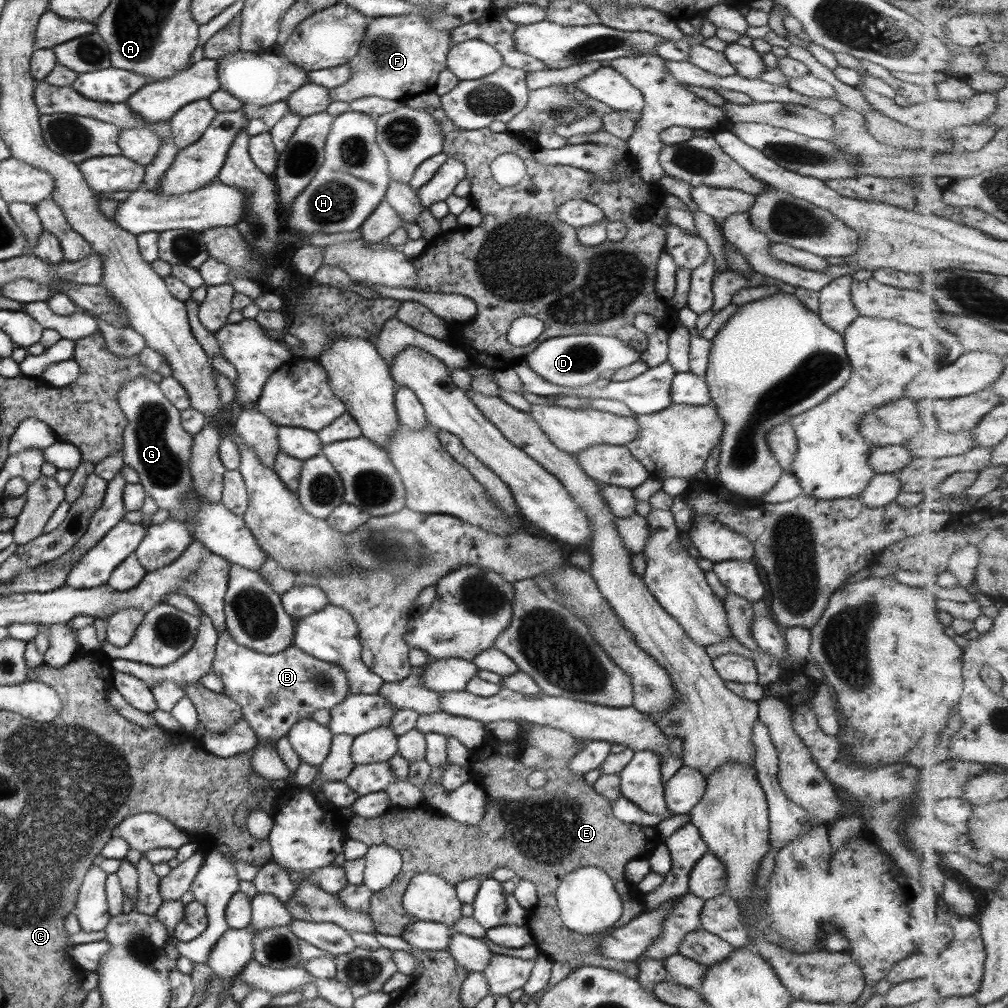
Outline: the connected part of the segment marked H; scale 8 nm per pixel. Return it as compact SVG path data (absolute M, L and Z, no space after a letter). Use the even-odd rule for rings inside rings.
M345 111L334 116L324 144L324 159L306 188L291 202L287 228L294 234L353 232L384 199L390 178L387 158L375 142L375 119L360 112Z

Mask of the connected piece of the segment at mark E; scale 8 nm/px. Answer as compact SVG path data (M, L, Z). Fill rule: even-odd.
M516 722L523 730L517 739L509 741L497 741L497 739L486 738L479 749L471 752L469 759L469 771L471 779L474 780L487 798L487 807L483 817L477 825L463 825L448 816L439 813L429 805L422 803L415 807L401 808L392 806L383 814L373 818L363 818L353 815L348 819L347 838L363 842L368 847L373 845L385 845L395 849L402 856L402 867L392 884L375 892L369 898L368 917L375 924L378 934L387 936L398 936L406 928L407 924L413 923L412 918L402 908L402 896L411 881L411 877L418 873L429 872L441 878L450 886L465 885L469 879L487 878L493 869L505 867L511 870L517 878L528 881L534 885L535 906L530 910L526 920L534 945L551 962L563 962L569 965L570 970L584 966L595 966L619 972L632 979L637 974L635 962L622 962L603 959L596 952L596 944L602 940L605 933L599 934L576 934L568 930L562 924L558 916L556 906L556 889L560 881L569 872L579 867L597 867L603 870L613 882L614 890L619 895L622 903L621 917L607 930L611 933L613 929L620 928L630 922L633 918L640 916L644 911L642 905L643 895L635 886L624 877L624 868L627 862L633 859L646 857L650 851L659 844L663 844L664 831L658 827L639 826L639 824L627 824L617 820L613 816L611 804L605 797L599 795L594 789L587 785L582 775L571 773L567 764L571 756L575 756L573 749L574 738L555 728L543 725L531 725L531 723ZM535 746L541 748L541 752L547 756L545 761L533 767L525 767L519 759L519 748ZM534 770L545 773L545 783L539 788L530 788L527 785L527 776Z

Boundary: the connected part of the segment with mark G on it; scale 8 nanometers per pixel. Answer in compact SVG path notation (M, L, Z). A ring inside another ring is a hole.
M137 375L121 385L116 393L116 404L126 419L122 433L123 466L131 468L143 486L146 496L153 498L157 508L163 508L171 519L185 521L183 491L194 489L188 461L192 436L181 429L180 414L163 396L157 378Z

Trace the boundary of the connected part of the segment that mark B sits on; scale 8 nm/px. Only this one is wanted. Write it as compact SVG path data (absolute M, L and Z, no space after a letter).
M226 627L217 631L217 636L210 671L223 682L222 695L239 704L258 740L274 744L289 733L295 721L311 718L317 709L330 711L350 694L344 671L337 664L317 660L296 646L266 655L235 644Z

